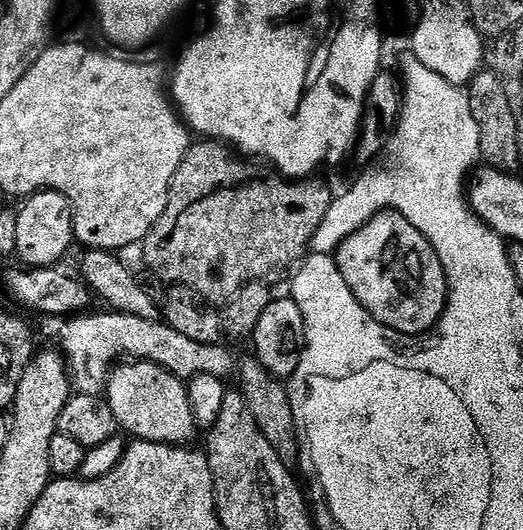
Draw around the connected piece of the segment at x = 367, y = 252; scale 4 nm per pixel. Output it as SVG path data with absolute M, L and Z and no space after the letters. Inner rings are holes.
M380 211L340 243L335 256L344 283L382 327L403 335L431 332L448 303L448 282L438 253L426 237L396 211Z

